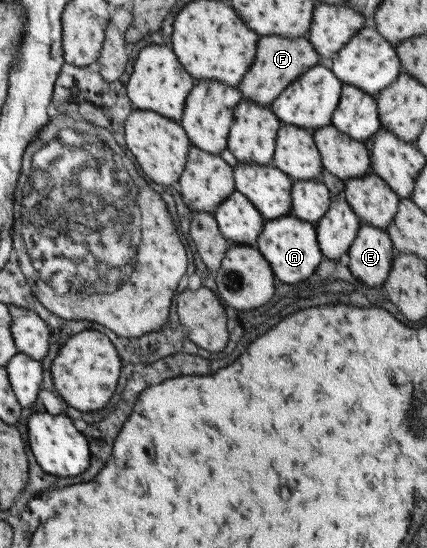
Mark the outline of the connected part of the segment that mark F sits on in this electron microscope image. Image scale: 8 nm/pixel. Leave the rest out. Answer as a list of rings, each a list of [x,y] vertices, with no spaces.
[[[308,35],[302,36],[302,38],[286,38],[286,36],[259,37],[256,58],[237,88],[242,92],[244,101],[250,100],[258,106],[269,107],[274,98],[278,98],[278,95],[287,86],[290,86],[291,82],[300,77],[301,73],[322,63],[322,58],[314,50],[312,42],[308,40]]]

